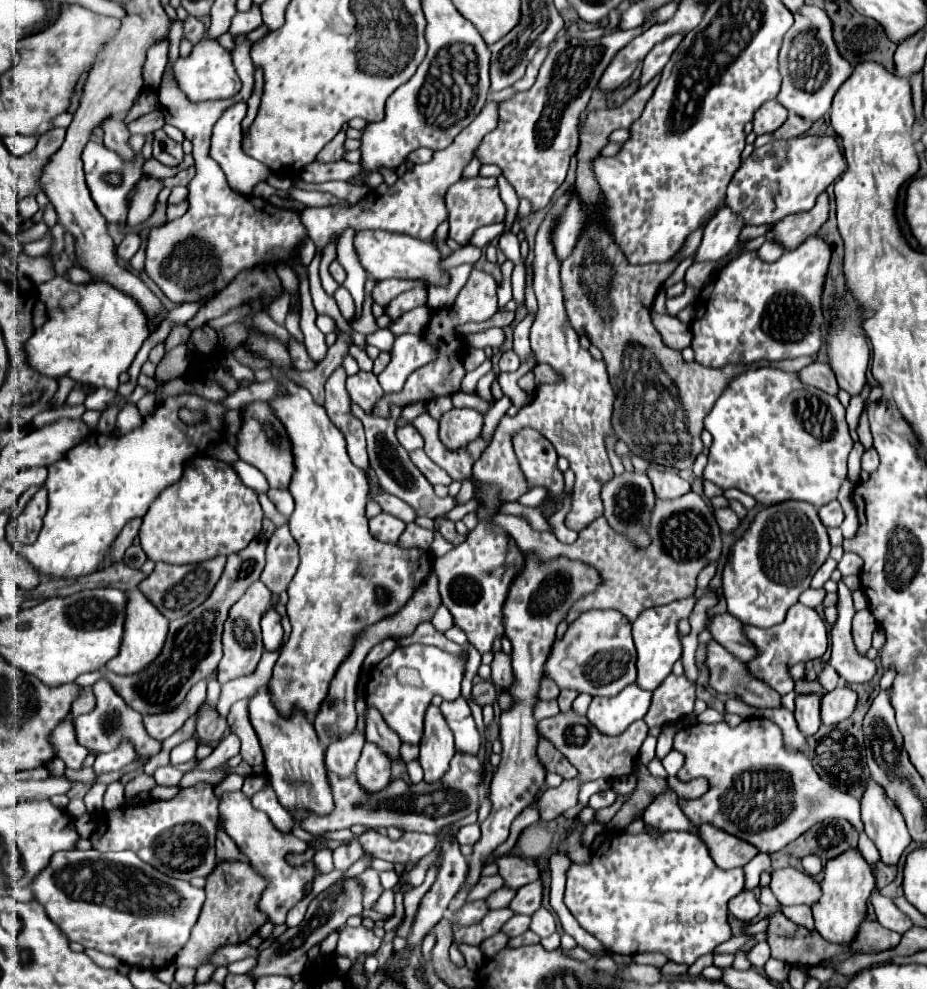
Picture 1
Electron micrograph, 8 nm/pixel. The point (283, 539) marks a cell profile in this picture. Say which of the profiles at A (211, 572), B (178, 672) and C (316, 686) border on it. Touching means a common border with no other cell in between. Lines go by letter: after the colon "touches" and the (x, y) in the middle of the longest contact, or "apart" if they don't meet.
A: apart
B: touches (265, 560)
C: touches (297, 554)

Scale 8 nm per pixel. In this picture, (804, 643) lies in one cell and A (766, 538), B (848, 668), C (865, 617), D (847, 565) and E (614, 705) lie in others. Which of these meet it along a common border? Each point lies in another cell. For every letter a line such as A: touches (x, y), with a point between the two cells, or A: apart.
A: touches (772, 625)
B: touches (829, 637)
C: apart
D: apart
E: apart

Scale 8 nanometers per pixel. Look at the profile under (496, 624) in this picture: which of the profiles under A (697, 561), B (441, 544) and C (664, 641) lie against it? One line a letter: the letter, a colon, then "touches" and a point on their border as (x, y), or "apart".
A: touches (507, 532)
B: touches (445, 553)
C: apart

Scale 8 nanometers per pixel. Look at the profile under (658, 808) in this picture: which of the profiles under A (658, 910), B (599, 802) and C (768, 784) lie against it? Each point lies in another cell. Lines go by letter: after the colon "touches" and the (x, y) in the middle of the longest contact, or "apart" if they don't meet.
A: touches (680, 830)
B: apart
C: touches (686, 815)

